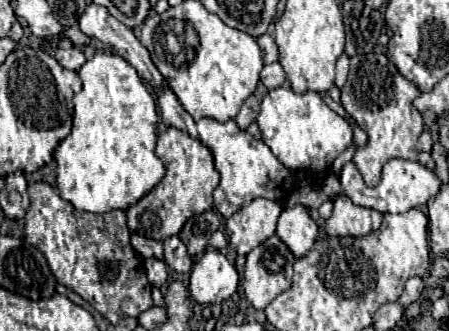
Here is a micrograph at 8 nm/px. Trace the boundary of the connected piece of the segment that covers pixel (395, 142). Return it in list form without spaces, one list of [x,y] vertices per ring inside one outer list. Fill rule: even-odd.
[[[367,53],[351,57],[351,69],[345,87],[341,89],[341,105],[355,119],[355,123],[367,133],[367,145],[359,147],[353,155],[353,163],[363,175],[367,187],[379,183],[381,167],[393,157],[417,159],[415,143],[425,127],[421,113],[413,107],[413,99],[419,95],[419,87],[407,81],[397,67],[389,67],[385,53]]]

